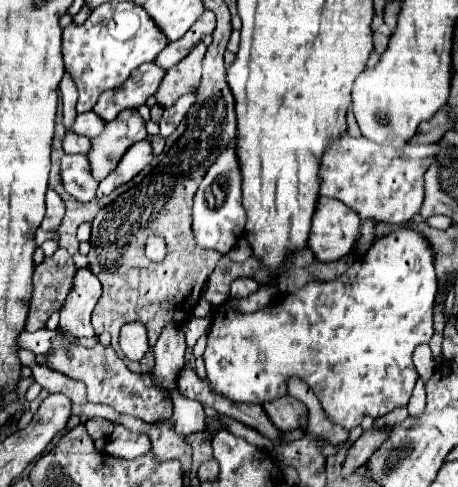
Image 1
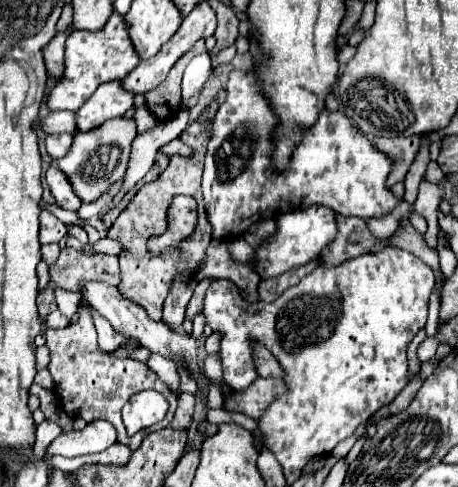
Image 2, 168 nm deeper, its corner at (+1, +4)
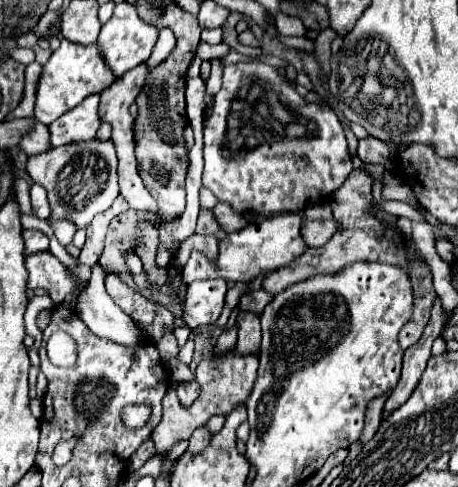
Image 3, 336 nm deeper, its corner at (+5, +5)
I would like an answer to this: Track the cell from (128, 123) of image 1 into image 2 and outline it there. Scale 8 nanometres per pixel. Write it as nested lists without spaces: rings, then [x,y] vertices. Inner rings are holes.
[[[126,118],[108,120],[106,124],[90,130],[90,132],[76,134],[70,150],[66,152],[66,156],[56,160],[56,166],[64,172],[64,176],[72,184],[74,194],[82,202],[86,202],[86,204],[96,202],[102,194],[108,192],[108,188],[114,182],[118,182],[124,176],[128,156],[130,156],[130,144],[134,138],[136,138],[134,118],[132,120],[126,120]]]

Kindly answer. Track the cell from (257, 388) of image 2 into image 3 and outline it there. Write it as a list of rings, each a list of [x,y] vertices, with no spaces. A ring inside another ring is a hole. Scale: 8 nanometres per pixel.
[[[230,351],[222,357],[212,357],[206,359],[198,365],[196,369],[196,381],[200,385],[200,397],[188,407],[180,407],[178,397],[174,395],[174,391],[170,389],[162,401],[164,407],[164,417],[160,421],[160,425],[152,431],[152,441],[156,447],[156,453],[168,453],[178,441],[182,439],[190,439],[190,435],[202,427],[212,415],[230,415],[230,411],[234,411],[234,407],[244,405],[244,401],[250,397],[252,385],[256,381],[256,369],[258,369],[258,357],[256,355],[240,355],[236,351]]]

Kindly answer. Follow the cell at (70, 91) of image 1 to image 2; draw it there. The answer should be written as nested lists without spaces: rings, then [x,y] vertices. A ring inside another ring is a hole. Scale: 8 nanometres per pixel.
[[[74,28],[56,34],[56,36],[54,36],[54,38],[42,48],[42,56],[44,56],[46,70],[52,72],[56,78],[62,76],[62,64],[64,64],[64,42],[66,42],[66,36],[68,36],[72,30],[74,30]]]

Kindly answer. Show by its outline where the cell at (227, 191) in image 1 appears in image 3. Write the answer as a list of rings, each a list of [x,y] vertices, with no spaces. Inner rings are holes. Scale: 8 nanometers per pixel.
[[[252,61],[252,63],[232,63],[232,65],[226,65],[222,81],[224,81],[222,89],[216,93],[216,101],[214,101],[212,113],[210,113],[210,117],[206,121],[206,127],[204,127],[204,175],[202,175],[202,185],[206,189],[210,189],[216,195],[218,201],[228,203],[236,213],[254,211],[254,213],[272,215],[272,213],[282,213],[282,211],[302,211],[308,205],[322,203],[326,199],[330,199],[330,195],[342,187],[346,177],[352,173],[354,165],[352,165],[352,159],[350,159],[350,153],[348,153],[348,141],[344,137],[344,127],[342,127],[338,115],[328,105],[310,103],[304,97],[300,97],[278,75],[278,71],[274,67],[270,67],[270,65],[266,65],[266,63]]]

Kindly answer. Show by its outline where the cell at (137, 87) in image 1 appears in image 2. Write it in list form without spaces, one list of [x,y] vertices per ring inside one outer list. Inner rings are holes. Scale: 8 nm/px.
[[[120,82],[102,84],[90,100],[74,114],[76,132],[88,132],[102,126],[106,120],[120,118],[128,108],[132,108],[134,96],[120,88]]]

